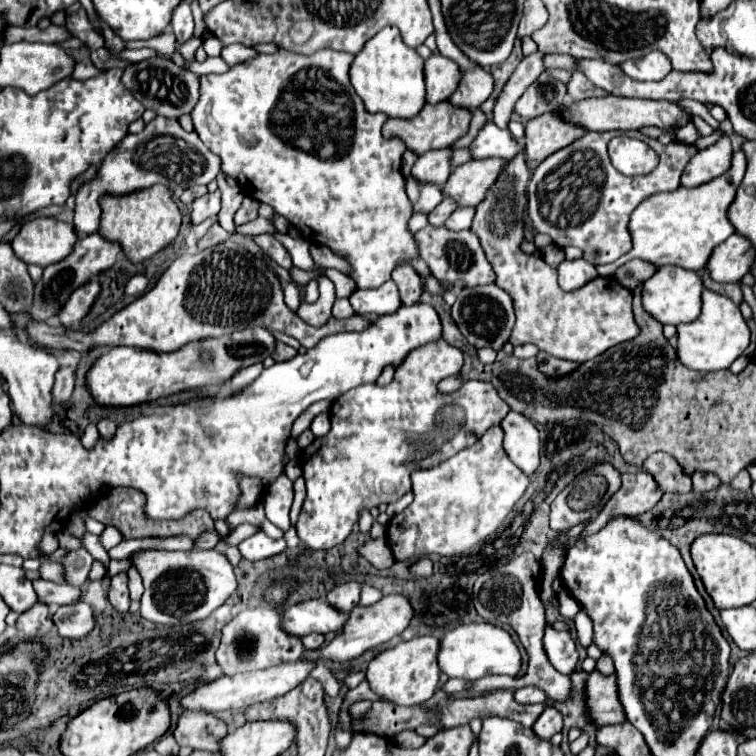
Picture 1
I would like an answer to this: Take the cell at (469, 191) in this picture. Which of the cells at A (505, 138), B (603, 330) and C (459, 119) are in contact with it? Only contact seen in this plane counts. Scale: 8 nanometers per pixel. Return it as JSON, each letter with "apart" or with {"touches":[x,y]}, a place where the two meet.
{"A":{"touches":[490,157]},"B":{"touches":[493,184]},"C":"apart"}

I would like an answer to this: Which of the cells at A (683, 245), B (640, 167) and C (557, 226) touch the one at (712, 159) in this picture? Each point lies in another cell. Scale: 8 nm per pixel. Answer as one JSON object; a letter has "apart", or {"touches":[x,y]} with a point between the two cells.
{"A":{"touches":[710,179]},"B":"apart","C":{"touches":[685,166]}}

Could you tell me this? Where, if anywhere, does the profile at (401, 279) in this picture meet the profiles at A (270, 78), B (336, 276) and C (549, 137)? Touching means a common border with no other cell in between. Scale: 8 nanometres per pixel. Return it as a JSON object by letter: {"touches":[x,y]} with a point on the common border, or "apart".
{"A":{"touches":[392,271]},"B":"apart","C":"apart"}

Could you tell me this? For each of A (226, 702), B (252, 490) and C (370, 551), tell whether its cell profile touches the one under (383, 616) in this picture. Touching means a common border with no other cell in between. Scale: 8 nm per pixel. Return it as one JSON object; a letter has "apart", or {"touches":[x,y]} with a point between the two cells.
{"A":{"touches":[308,661]},"B":"apart","C":"apart"}

